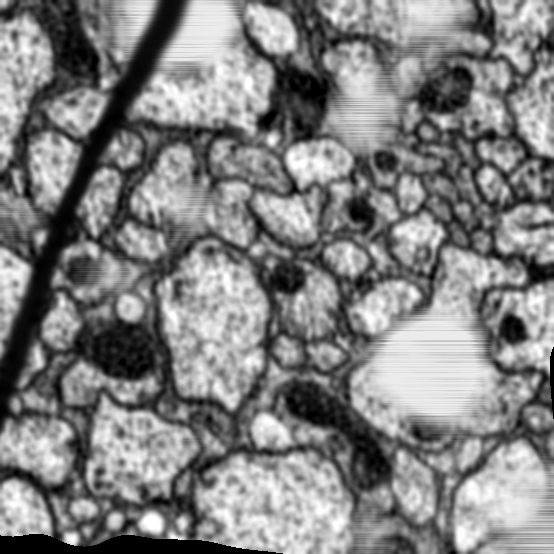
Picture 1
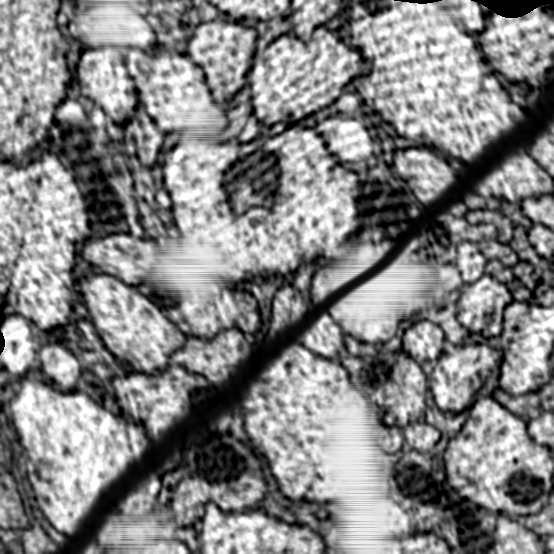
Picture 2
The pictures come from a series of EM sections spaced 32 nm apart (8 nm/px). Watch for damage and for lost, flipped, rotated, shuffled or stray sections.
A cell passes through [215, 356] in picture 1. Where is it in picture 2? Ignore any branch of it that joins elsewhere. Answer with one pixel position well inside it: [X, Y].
[310, 416]

